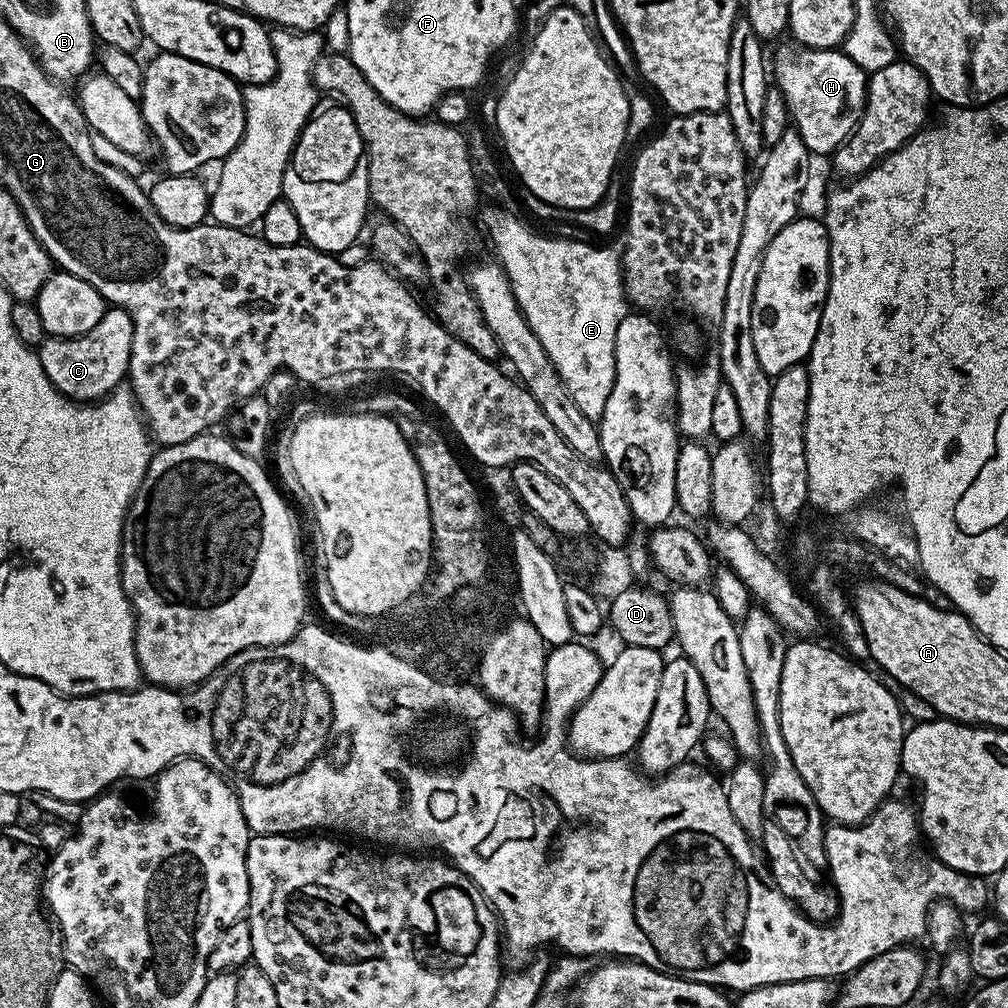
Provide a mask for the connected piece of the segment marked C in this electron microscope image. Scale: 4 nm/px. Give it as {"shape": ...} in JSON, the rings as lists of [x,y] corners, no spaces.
{"shape":[[[115,306],[109,307],[105,311],[102,322],[94,326],[81,336],[48,336],[38,345],[38,355],[42,362],[42,370],[46,370],[46,378],[64,396],[69,396],[72,400],[81,402],[95,402],[104,399],[105,396],[112,395],[117,388],[125,383],[128,374],[128,363],[132,353],[132,336],[136,333],[136,326],[132,323],[130,314],[124,308]]]}

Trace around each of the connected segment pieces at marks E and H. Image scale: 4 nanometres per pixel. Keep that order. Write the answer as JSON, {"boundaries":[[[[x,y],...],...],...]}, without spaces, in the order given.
{"boundaries":[[[[491,202],[485,205],[479,209],[480,220],[488,227],[488,236],[496,247],[495,259],[508,275],[530,330],[542,342],[542,350],[554,362],[570,398],[578,402],[578,410],[599,421],[614,386],[614,338],[618,322],[622,322],[630,308],[624,295],[621,257],[608,248],[595,248],[580,240],[539,236],[515,216],[515,211]]],[[[784,48],[776,56],[775,87],[782,90],[791,123],[809,153],[816,158],[831,157],[836,149],[848,141],[848,135],[856,128],[860,115],[864,113],[868,76],[859,68],[861,65],[842,50],[792,48]]]]}

